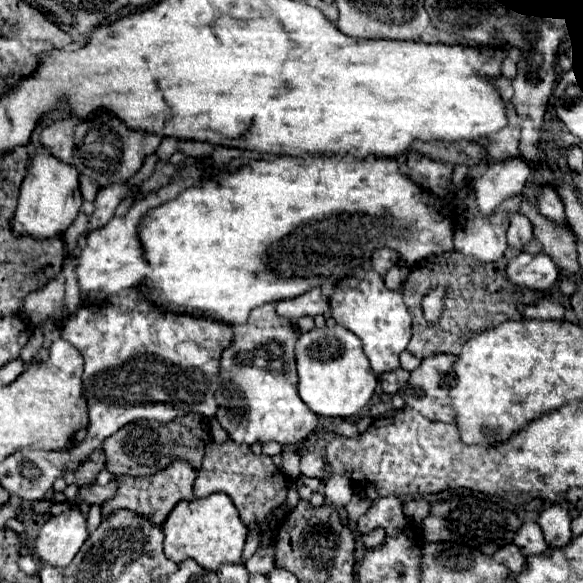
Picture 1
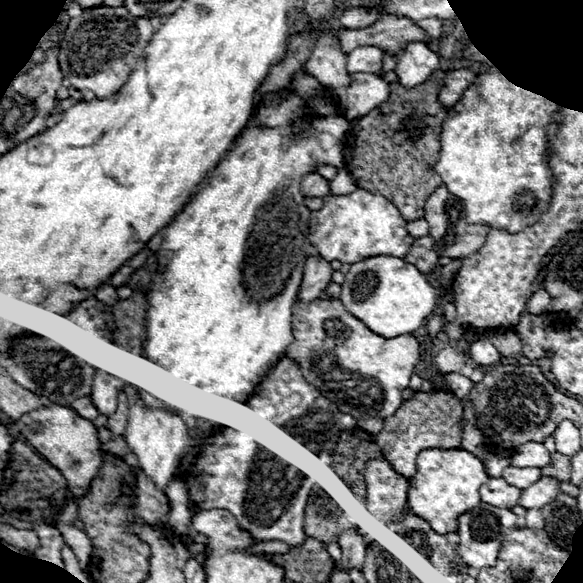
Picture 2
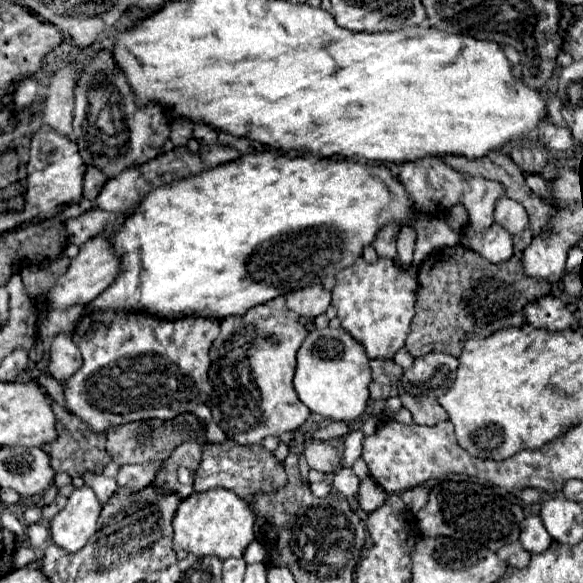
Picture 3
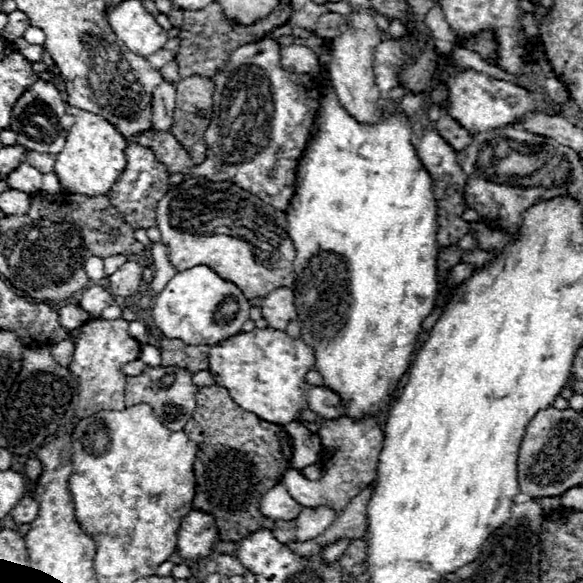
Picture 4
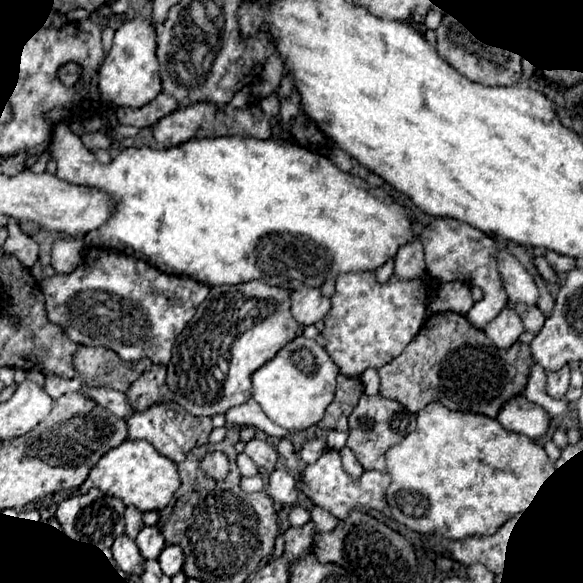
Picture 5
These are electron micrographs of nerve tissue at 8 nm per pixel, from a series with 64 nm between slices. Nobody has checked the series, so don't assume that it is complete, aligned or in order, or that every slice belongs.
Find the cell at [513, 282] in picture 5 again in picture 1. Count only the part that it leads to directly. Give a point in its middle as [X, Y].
[520, 232]

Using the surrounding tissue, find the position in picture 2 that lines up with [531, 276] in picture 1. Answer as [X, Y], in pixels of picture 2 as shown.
[419, 76]

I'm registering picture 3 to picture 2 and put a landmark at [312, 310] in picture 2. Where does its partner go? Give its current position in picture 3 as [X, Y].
[278, 319]

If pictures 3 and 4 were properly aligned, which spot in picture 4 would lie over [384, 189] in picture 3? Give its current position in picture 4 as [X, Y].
[365, 409]

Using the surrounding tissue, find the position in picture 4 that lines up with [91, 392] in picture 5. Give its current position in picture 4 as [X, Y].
[169, 103]

